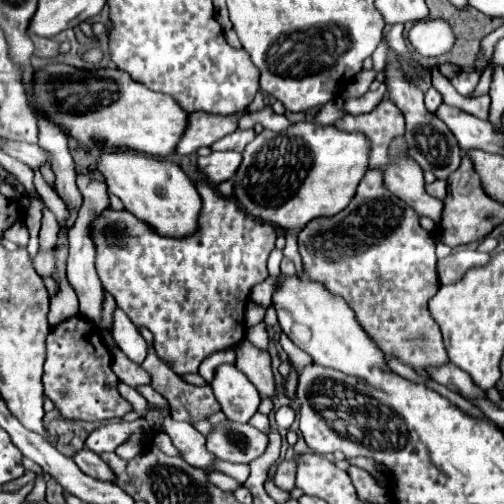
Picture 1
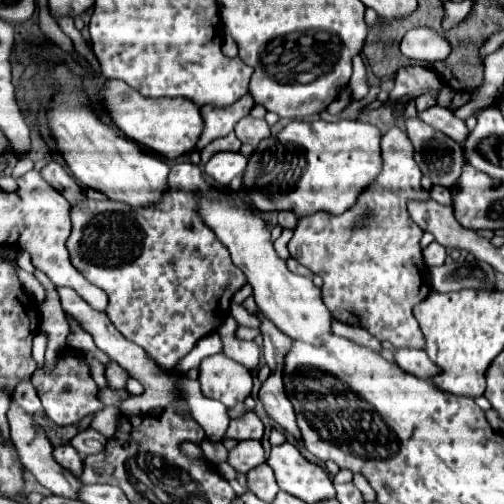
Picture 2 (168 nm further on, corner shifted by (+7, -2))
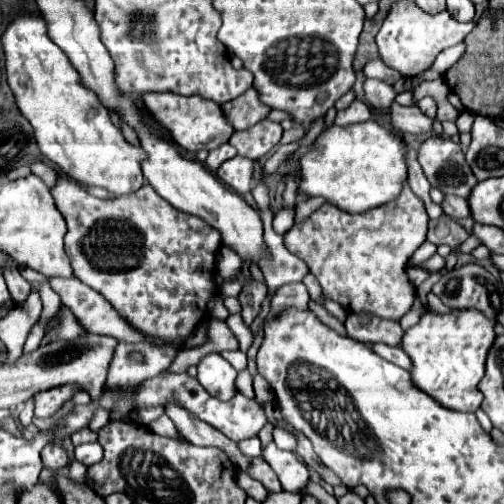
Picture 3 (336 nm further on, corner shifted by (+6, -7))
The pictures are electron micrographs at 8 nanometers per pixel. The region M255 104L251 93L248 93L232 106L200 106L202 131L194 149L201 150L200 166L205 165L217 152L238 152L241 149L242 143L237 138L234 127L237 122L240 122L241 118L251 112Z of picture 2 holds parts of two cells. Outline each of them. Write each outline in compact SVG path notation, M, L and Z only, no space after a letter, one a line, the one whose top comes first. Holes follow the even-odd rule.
M248 93L232 106L200 106L202 131L195 143L194 150L203 150L205 146L208 146L216 138L225 137L226 134L234 131L237 122L247 116L255 104L251 93Z
M232 131L229 134L226 134L225 137L216 138L213 140L208 146L205 146L203 150L201 150L201 165L205 165L209 159L221 151L233 151L238 152L241 149L242 143L239 138L237 138L235 131Z

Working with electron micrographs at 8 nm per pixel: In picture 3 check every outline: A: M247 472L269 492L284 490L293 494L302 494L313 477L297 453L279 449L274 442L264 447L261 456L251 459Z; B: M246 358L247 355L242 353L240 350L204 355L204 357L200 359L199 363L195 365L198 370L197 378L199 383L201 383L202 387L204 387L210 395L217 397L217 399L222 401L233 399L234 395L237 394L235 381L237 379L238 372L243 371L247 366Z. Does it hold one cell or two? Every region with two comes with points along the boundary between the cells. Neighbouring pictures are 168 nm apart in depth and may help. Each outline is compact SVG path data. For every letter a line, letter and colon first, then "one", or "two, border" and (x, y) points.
A: two, border (261, 455), (273, 472), (283, 489)
B: two, border (220, 354), (229, 362), (238, 371)

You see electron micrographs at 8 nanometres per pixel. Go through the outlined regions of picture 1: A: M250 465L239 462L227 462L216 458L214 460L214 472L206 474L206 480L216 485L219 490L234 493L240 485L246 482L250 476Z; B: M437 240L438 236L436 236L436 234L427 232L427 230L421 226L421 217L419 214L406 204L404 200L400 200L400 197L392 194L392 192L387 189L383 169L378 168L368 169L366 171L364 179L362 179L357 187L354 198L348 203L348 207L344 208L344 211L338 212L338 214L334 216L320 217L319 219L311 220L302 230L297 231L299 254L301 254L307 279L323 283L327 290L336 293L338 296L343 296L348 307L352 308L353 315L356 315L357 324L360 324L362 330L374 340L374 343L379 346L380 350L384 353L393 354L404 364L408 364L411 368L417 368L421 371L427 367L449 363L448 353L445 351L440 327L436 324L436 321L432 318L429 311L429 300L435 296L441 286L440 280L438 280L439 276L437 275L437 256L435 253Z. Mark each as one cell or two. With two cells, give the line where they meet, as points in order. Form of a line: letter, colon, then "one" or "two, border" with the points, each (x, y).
A: two, border (214, 471), (221, 471), (233, 477), (241, 484)
B: one

